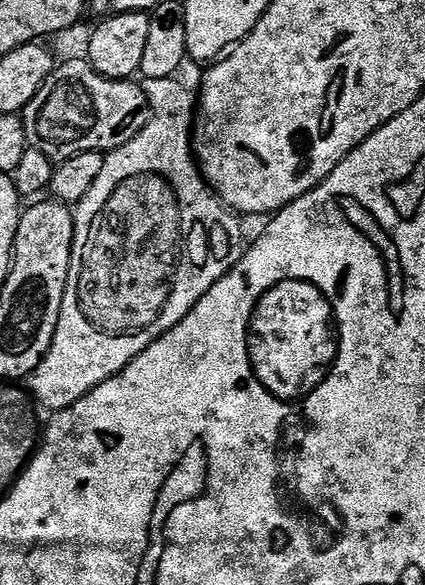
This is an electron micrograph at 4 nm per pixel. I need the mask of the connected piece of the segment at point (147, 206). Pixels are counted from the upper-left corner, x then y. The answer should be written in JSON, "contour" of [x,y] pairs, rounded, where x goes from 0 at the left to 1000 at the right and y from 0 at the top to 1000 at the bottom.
{"contour":[[[400,132],[339,138],[336,149],[339,161],[348,164],[348,174],[358,185],[358,200],[344,210],[344,217],[334,217],[327,231],[306,238],[306,244],[266,255],[247,267],[245,284],[240,294],[231,297],[231,306],[221,306],[212,326],[202,326],[195,340],[176,345],[174,350],[179,393],[174,395],[165,463],[146,511],[136,559],[127,566],[127,579],[118,586],[99,621],[89,621],[85,632],[61,648],[64,663],[71,667],[82,691],[94,696],[106,692],[113,703],[139,703],[184,689],[184,682],[200,679],[214,665],[231,662],[249,648],[278,641],[318,610],[334,607],[334,600],[344,600],[344,593],[353,593],[353,586],[362,586],[381,573],[391,573],[391,566],[407,562],[461,523],[466,511],[475,511],[475,504],[485,504],[485,497],[494,497],[494,491],[504,491],[504,484],[513,484],[513,477],[522,477],[565,448],[579,424],[574,398],[565,393],[567,373],[520,345],[499,318],[480,308],[456,267],[456,209],[466,200],[464,161],[454,154],[449,159],[424,140],[424,135]]]}

